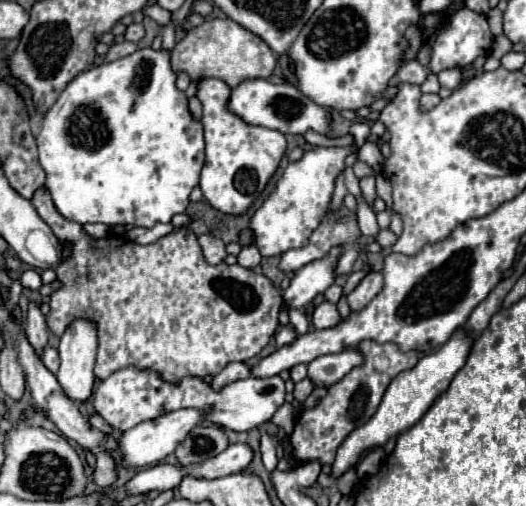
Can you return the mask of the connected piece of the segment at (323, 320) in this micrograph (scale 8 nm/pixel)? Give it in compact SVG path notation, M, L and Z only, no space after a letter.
M322 302L320 306L314 308L314 314L312 314L312 324L314 328L318 330L326 330L326 328L334 328L336 324L340 324L340 314L338 314L338 308L336 304L332 302Z

